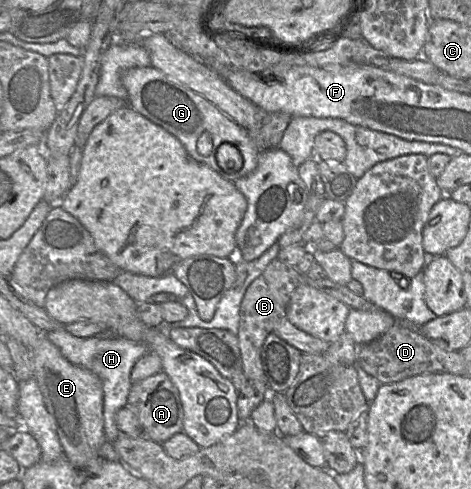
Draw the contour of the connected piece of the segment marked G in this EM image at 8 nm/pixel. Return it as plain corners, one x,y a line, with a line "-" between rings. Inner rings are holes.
152,66
126,70
122,76
122,83
128,93
128,105
175,136
195,161
208,165
223,178
232,182
247,176
257,167
261,151
247,130
202,95
172,80
-
223,143
235,145
240,151
243,166
239,171
229,173
219,166
217,150

